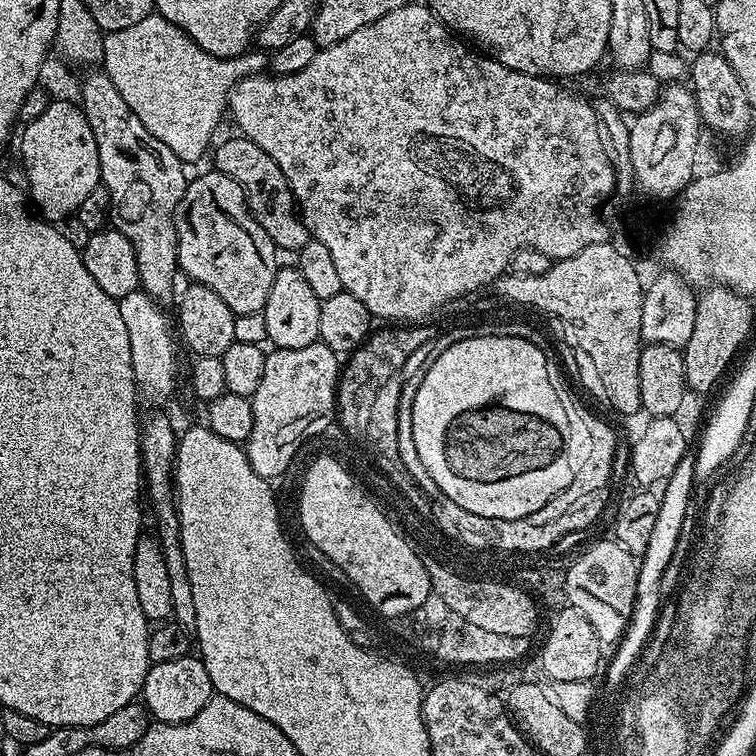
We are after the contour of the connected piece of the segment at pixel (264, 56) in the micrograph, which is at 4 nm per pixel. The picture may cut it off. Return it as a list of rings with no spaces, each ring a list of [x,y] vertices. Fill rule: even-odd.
[[[157,12],[104,37],[103,71],[142,126],[170,147],[184,164],[198,161],[211,147],[214,130],[225,115],[229,95],[237,82],[263,75],[270,65],[269,53],[257,48],[230,59],[212,55]]]

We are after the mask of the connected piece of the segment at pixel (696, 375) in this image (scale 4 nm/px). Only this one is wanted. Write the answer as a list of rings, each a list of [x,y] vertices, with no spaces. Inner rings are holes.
[[[708,286],[696,301],[694,330],[690,342],[686,342],[683,351],[683,365],[686,366],[686,380],[694,393],[710,392],[712,380],[721,381],[728,369],[729,357],[741,351],[744,339],[752,332],[752,308],[748,305],[747,295],[735,292],[727,286]]]

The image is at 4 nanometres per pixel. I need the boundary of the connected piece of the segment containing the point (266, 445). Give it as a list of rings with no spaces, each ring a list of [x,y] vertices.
[[[319,342],[310,346],[302,346],[302,350],[286,350],[285,348],[277,348],[269,351],[264,358],[264,373],[262,374],[262,382],[258,382],[258,390],[254,390],[251,396],[252,410],[254,412],[254,430],[250,430],[250,438],[246,441],[246,451],[248,461],[254,470],[254,474],[258,474],[263,480],[272,482],[275,481],[275,476],[280,476],[292,464],[292,459],[296,456],[296,451],[307,442],[311,436],[320,436],[328,427],[333,427],[334,417],[336,416],[336,382],[338,379],[338,356],[332,352],[324,344]]]

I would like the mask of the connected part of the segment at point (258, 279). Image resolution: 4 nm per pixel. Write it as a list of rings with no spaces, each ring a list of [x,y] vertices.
[[[209,170],[187,181],[184,197],[180,199],[180,206],[176,210],[176,263],[179,271],[189,276],[187,279],[191,283],[214,290],[214,294],[218,294],[218,298],[222,298],[222,302],[226,302],[226,306],[230,306],[237,316],[263,312],[266,298],[270,298],[270,286],[274,286],[278,271],[276,255],[276,243],[270,234],[266,234],[266,230],[262,230],[262,226],[258,226],[242,194],[242,186],[238,186],[234,178]]]

